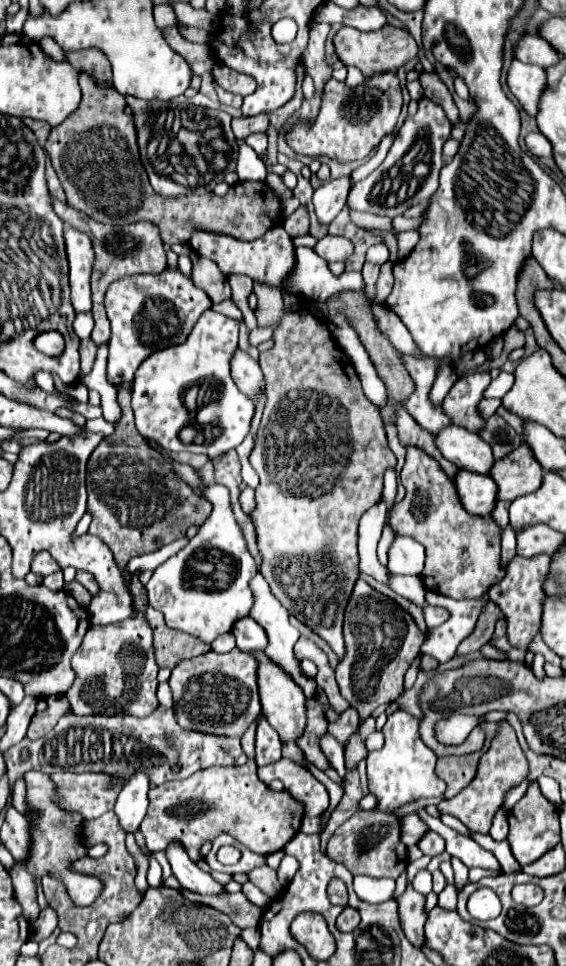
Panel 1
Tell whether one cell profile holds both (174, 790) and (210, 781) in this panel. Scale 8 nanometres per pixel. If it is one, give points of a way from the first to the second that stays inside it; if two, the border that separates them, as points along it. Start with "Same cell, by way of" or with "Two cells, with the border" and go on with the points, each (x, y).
Same cell, by way of (200, 788)

